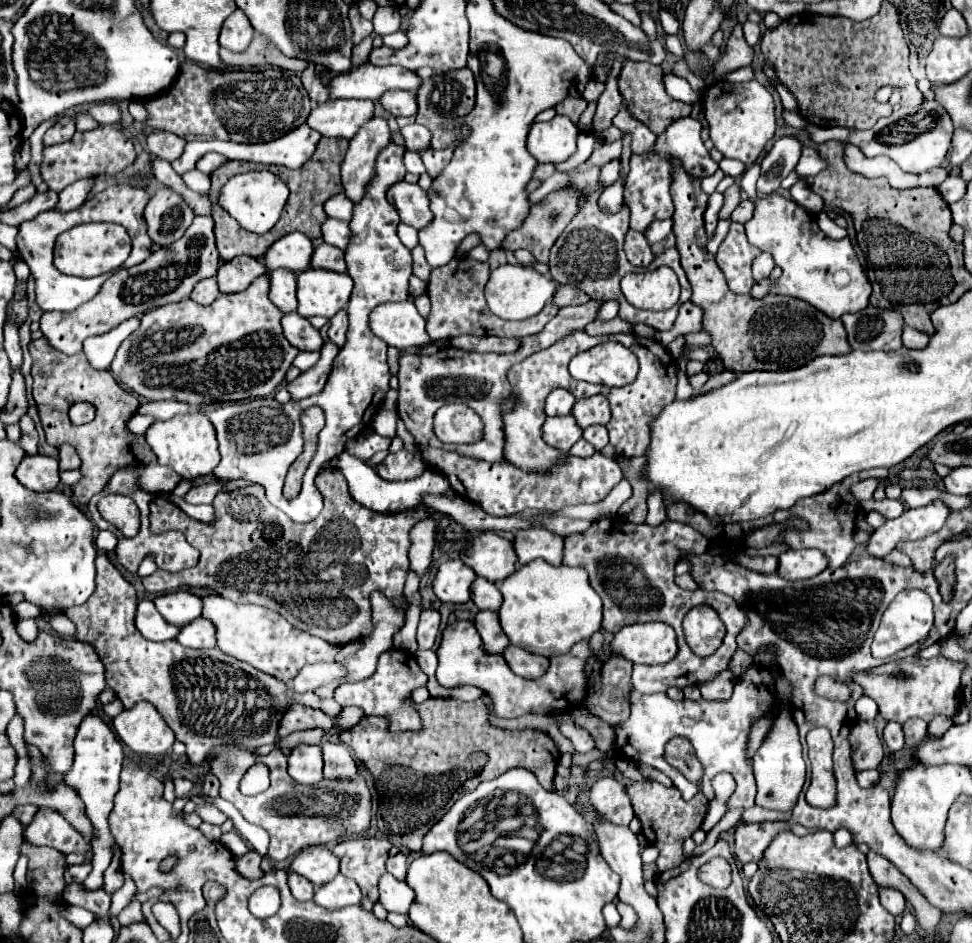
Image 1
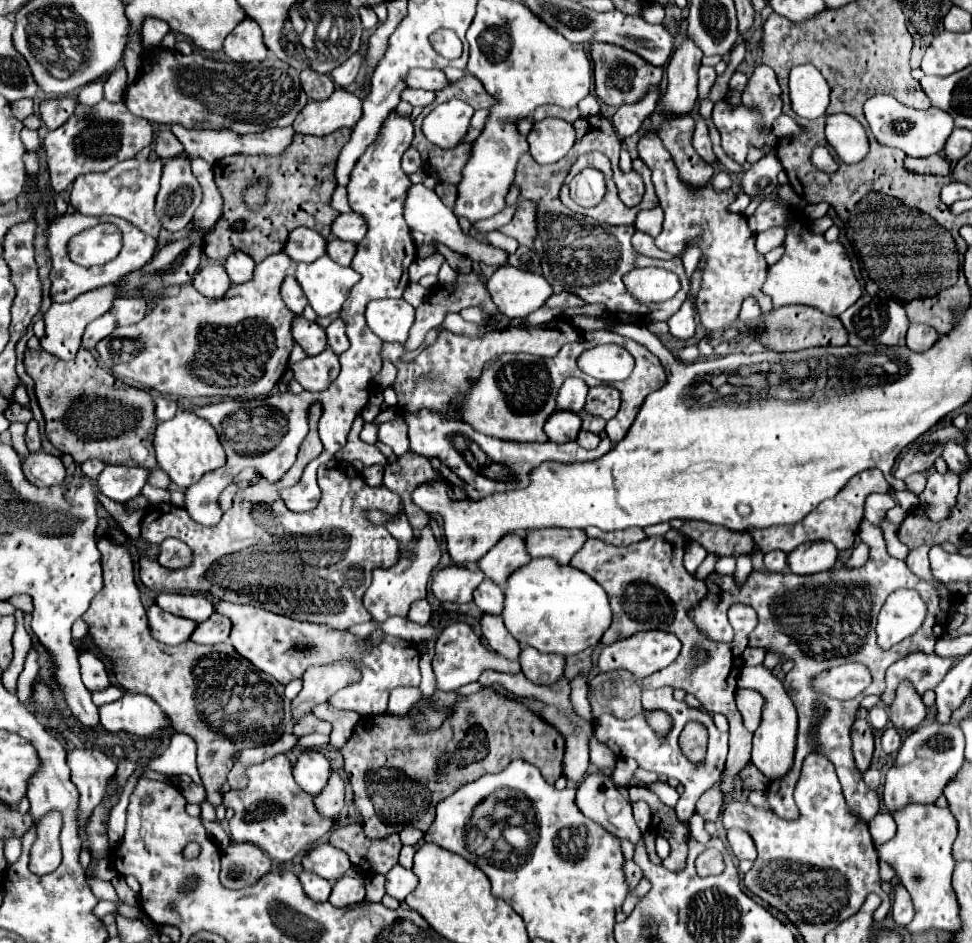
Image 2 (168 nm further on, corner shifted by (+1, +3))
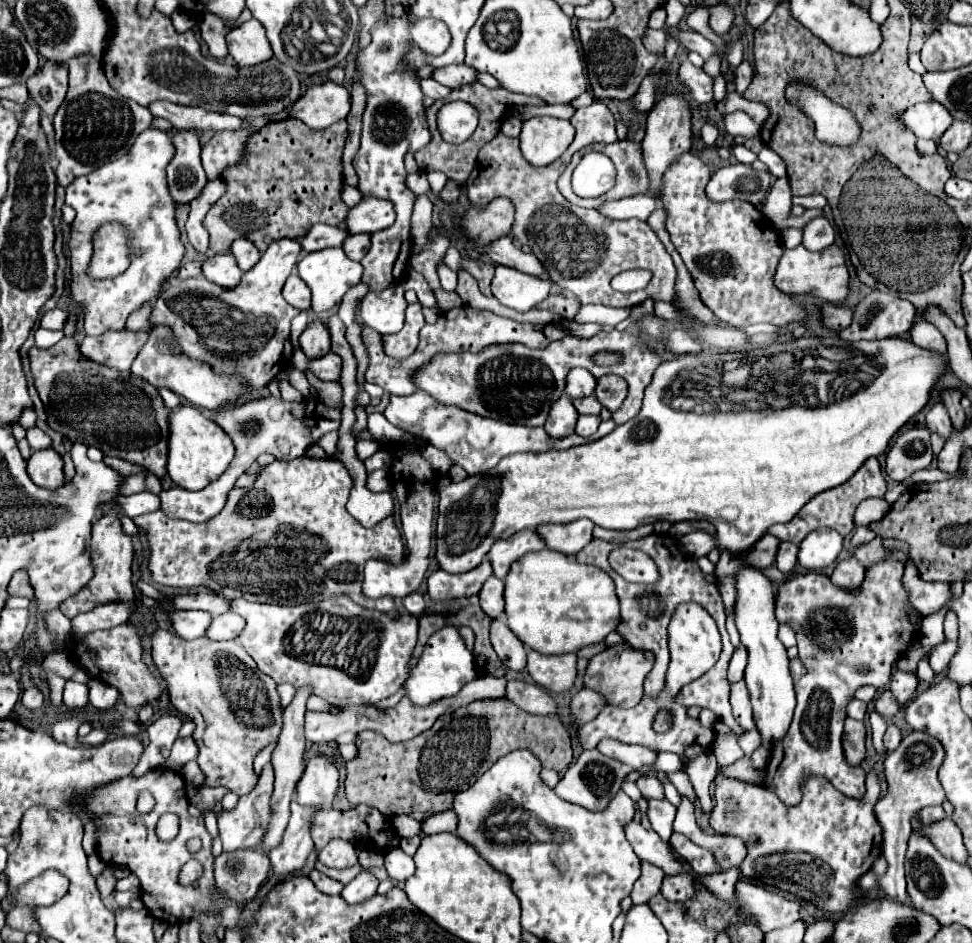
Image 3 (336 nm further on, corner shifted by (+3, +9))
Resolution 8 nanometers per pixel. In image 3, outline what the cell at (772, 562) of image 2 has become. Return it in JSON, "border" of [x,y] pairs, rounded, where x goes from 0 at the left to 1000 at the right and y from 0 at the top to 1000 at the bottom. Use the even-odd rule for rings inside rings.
{"border":[[[801,576],[801,584],[799,584],[799,593],[797,599],[803,608],[814,608],[820,599],[820,584],[822,580],[818,576]]]}

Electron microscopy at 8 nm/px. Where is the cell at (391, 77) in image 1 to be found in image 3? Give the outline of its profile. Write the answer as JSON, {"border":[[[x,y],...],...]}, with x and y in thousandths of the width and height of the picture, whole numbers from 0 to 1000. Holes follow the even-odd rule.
{"border":[[[460,69],[460,71],[452,71],[445,75],[445,84],[452,86],[458,92],[474,92],[476,88],[487,88],[489,86],[491,75],[480,71],[480,69]]]}

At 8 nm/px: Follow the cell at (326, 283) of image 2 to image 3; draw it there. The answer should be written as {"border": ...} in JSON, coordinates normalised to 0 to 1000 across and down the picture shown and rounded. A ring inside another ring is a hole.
{"border":[[[347,262],[347,264],[332,264],[332,266],[316,268],[316,270],[306,279],[306,290],[308,290],[308,294],[316,300],[316,304],[318,304],[320,311],[322,311],[320,328],[322,328],[324,332],[332,332],[332,330],[338,330],[345,321],[349,321],[351,315],[353,315],[361,304],[365,304],[365,302],[371,298],[373,283],[371,283],[371,279],[357,275],[357,270],[353,268],[353,264]]]}

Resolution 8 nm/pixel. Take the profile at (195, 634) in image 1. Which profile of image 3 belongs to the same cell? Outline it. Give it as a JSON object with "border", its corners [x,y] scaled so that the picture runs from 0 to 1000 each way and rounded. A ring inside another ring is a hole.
{"border":[[[234,648],[229,652],[219,654],[219,659],[217,659],[215,667],[213,667],[213,676],[219,678],[219,680],[242,678],[248,667],[250,667],[250,654],[242,652],[240,648]]]}

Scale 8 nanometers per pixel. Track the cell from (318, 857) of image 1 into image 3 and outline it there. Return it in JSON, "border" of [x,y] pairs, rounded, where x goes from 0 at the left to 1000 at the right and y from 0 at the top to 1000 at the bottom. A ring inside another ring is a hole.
{"border":[[[341,890],[330,902],[326,902],[326,913],[336,919],[355,922],[367,915],[367,900],[353,890]]]}

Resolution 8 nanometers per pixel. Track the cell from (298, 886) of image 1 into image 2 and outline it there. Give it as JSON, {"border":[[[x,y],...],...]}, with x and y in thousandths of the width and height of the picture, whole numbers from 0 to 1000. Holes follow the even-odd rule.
{"border":[[[312,924],[308,928],[308,934],[314,943],[314,947],[324,953],[324,955],[336,955],[338,953],[338,947],[341,947],[341,936],[324,926],[318,926],[318,924]]]}

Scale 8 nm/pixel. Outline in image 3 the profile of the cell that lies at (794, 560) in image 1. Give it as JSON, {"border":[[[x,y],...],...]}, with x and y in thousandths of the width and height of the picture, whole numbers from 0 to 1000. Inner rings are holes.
{"border":[[[843,561],[832,565],[824,574],[820,595],[826,603],[845,606],[861,595],[865,582],[867,582],[867,569],[861,563]]]}

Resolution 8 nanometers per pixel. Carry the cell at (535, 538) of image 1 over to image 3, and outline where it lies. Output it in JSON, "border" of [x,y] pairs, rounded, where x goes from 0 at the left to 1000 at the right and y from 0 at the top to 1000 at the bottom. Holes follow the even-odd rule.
{"border":[[[594,550],[583,557],[555,557],[552,565],[565,582],[579,589],[592,589],[610,572],[610,559],[612,557],[606,550]]]}

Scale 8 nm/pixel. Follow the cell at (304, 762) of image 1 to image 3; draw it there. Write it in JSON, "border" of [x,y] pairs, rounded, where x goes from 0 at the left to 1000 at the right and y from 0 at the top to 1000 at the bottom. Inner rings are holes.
{"border":[[[332,801],[316,805],[316,813],[306,830],[306,849],[310,854],[338,856],[349,835],[347,813]]]}

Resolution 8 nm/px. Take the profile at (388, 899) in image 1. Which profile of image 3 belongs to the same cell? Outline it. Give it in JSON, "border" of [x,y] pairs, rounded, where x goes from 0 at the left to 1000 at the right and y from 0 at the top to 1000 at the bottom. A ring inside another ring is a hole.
{"border":[[[413,900],[398,902],[396,907],[396,922],[400,930],[408,936],[417,936],[427,926],[427,915],[421,907],[417,907]]]}

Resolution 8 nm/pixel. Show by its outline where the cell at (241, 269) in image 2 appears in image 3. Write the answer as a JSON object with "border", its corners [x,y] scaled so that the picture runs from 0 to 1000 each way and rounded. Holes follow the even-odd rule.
{"border":[[[244,253],[240,260],[238,260],[238,270],[242,273],[244,277],[244,283],[248,287],[256,287],[269,273],[269,268],[264,266],[264,262],[254,256],[254,253]]]}

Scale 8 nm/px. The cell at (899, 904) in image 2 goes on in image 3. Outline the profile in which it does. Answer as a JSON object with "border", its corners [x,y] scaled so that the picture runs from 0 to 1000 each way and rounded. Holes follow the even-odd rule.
{"border":[[[937,775],[925,788],[925,792],[919,799],[915,799],[908,807],[913,841],[900,854],[900,864],[907,877],[907,907],[914,915],[913,926],[906,930],[906,943],[913,947],[915,953],[923,958],[935,955],[932,929],[929,924],[929,909],[939,879],[937,869],[945,858],[954,854],[968,854],[972,847],[972,839],[964,826],[964,818],[970,811],[970,805],[972,805],[972,794],[964,782],[958,782],[950,775]]]}

